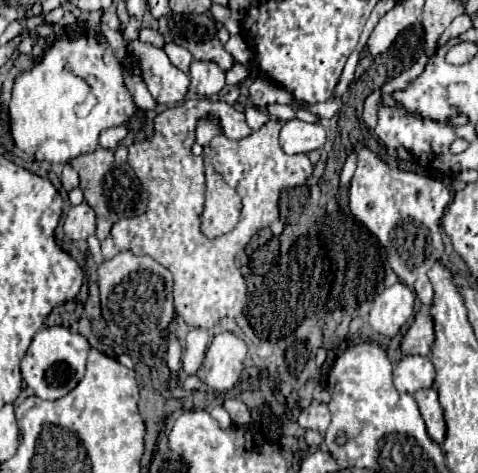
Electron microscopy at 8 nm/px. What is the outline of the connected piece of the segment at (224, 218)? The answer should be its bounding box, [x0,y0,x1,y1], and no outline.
[202,146,240,238]

